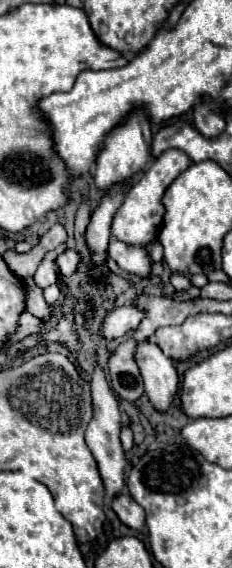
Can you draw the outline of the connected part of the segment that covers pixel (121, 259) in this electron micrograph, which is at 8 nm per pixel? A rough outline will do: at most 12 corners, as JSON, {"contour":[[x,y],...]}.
{"contour":[[113,239],[109,257],[127,273],[151,273],[143,247]]}

